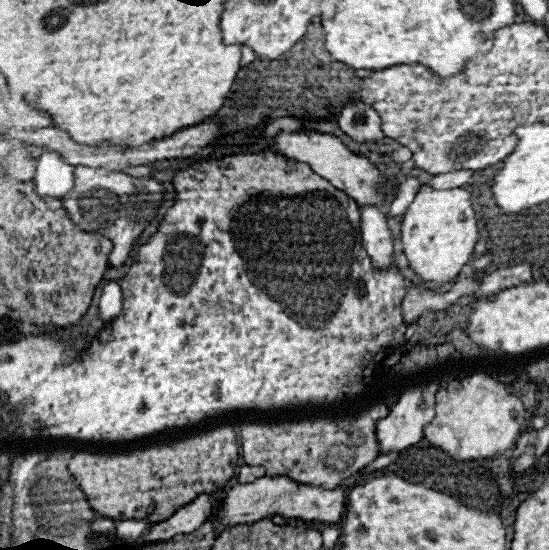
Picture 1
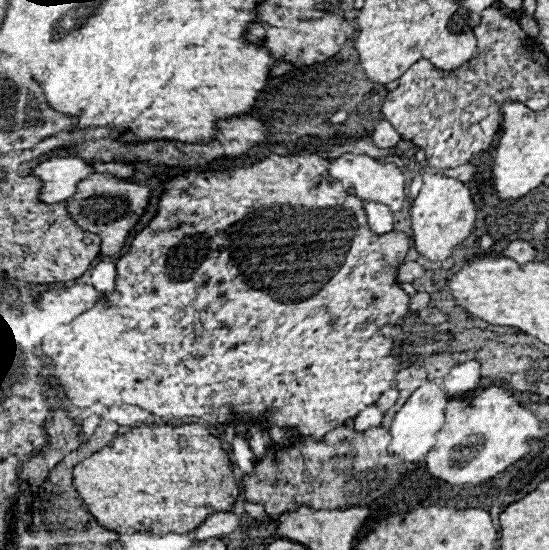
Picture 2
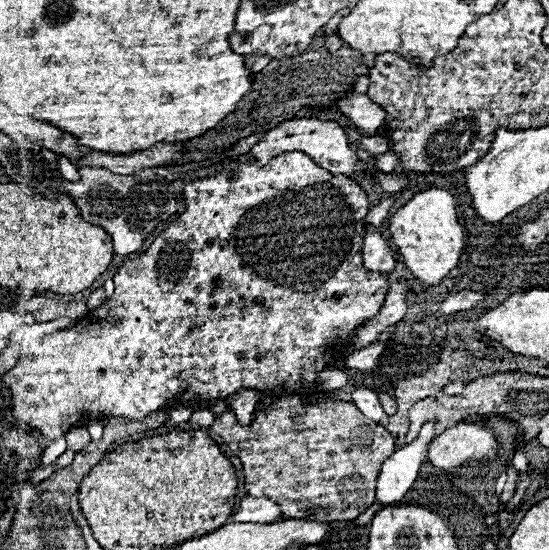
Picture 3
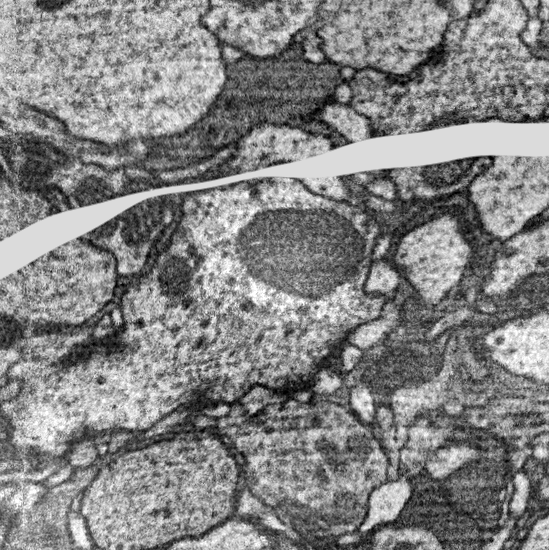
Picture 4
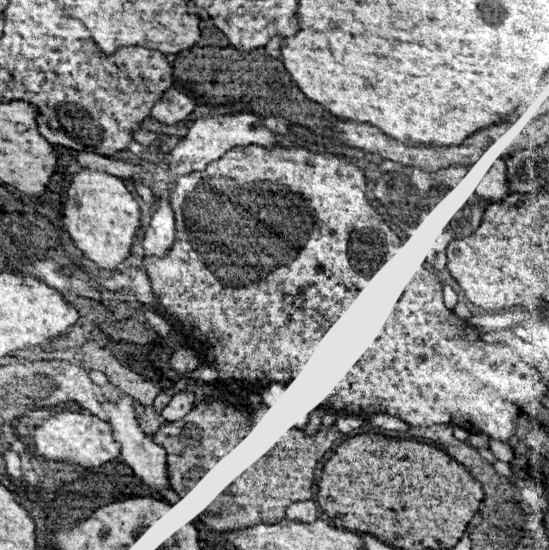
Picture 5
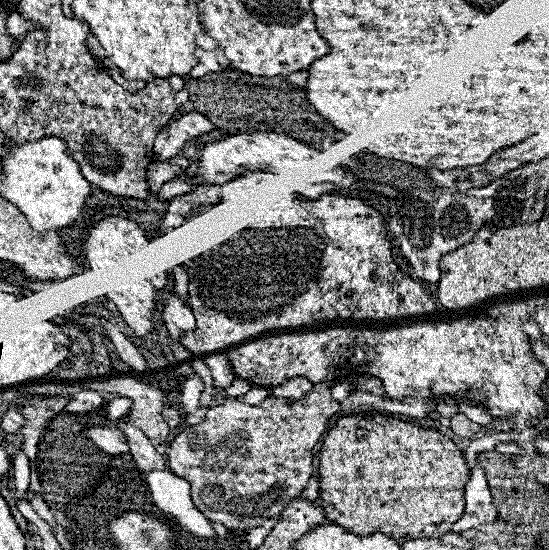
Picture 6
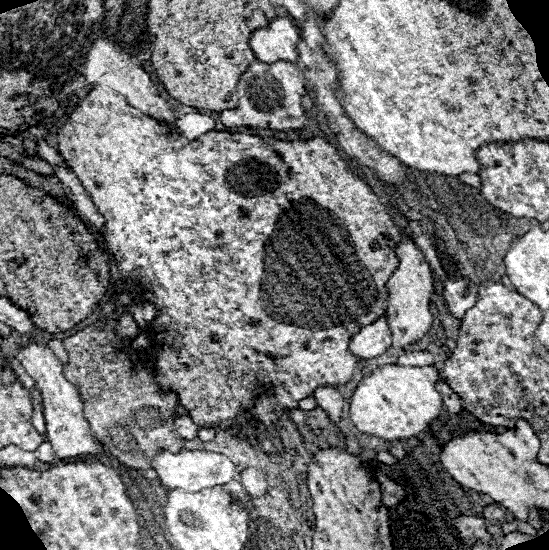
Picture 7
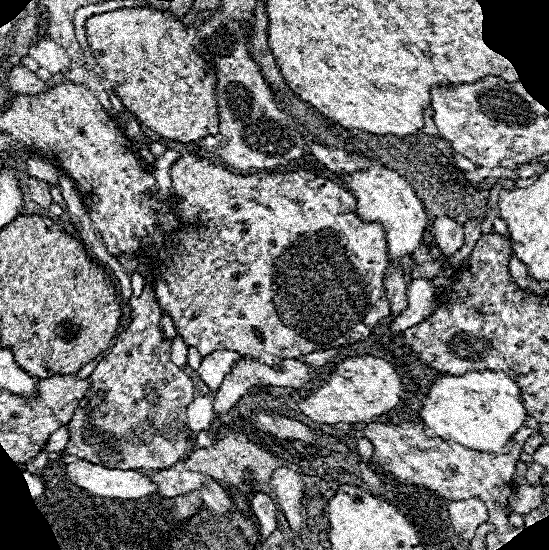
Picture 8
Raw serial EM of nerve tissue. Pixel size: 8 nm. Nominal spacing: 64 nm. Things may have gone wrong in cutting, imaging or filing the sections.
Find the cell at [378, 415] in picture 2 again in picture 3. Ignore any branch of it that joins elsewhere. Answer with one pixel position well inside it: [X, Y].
[366, 399]

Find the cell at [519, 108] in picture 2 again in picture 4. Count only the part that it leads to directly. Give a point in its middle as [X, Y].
[509, 197]

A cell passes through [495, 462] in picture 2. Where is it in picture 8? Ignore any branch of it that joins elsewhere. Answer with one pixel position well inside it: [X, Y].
[213, 496]

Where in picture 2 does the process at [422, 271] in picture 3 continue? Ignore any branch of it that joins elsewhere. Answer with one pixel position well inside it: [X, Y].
[441, 215]

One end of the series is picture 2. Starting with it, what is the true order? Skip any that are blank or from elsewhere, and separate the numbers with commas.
2, 7, 1, 5, 3, 4, 6, 8

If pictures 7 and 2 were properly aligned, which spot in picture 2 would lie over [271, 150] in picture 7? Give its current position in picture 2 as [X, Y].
[165, 230]

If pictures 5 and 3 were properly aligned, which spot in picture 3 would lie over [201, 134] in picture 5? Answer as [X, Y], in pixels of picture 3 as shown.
[337, 136]

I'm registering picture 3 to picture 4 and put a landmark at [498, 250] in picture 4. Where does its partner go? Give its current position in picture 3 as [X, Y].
[486, 237]

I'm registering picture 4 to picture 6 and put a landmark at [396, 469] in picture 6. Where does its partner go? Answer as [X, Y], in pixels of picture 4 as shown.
[157, 486]

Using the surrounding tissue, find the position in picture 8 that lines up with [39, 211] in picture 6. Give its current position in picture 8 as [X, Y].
[465, 429]

